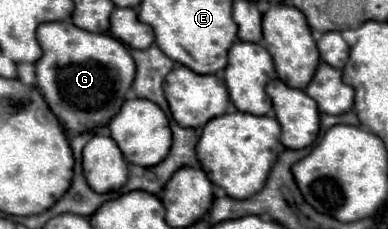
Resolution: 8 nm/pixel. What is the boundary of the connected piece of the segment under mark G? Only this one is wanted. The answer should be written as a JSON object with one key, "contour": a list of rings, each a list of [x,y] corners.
{"contour":[[[72,21],[42,23],[38,27],[38,43],[44,49],[44,55],[35,65],[38,87],[42,85],[40,91],[42,91],[44,99],[48,101],[50,109],[54,111],[54,115],[58,117],[58,121],[64,121],[66,129],[74,127],[76,123],[82,123],[82,129],[88,129],[88,127],[92,129],[94,125],[100,125],[100,123],[106,125],[120,111],[120,107],[124,103],[124,99],[120,97],[120,90],[128,90],[135,78],[136,67],[128,48],[110,35],[84,31],[76,25],[72,25]]]}

